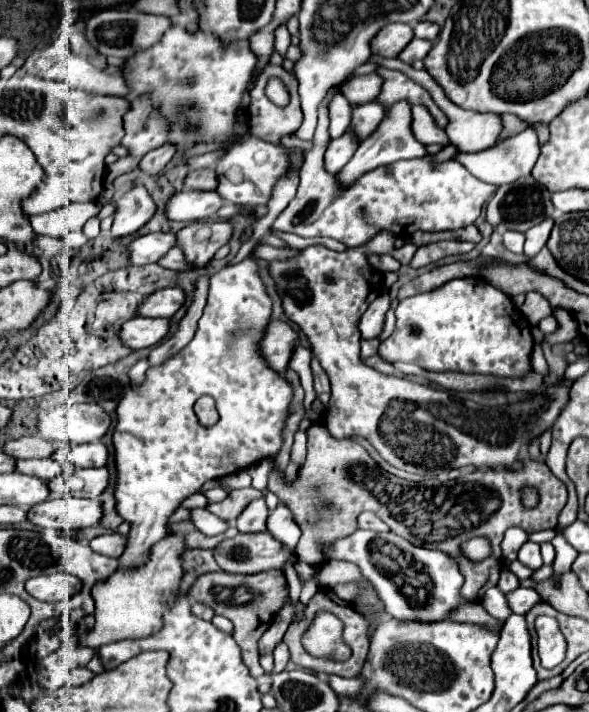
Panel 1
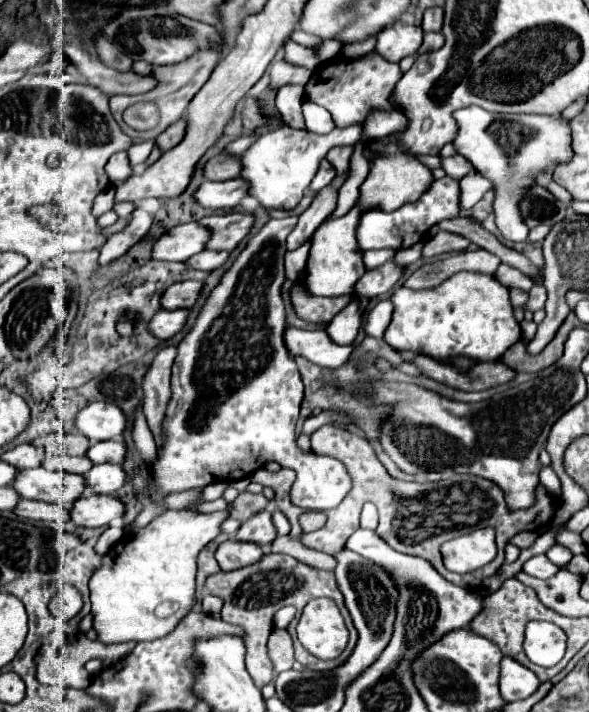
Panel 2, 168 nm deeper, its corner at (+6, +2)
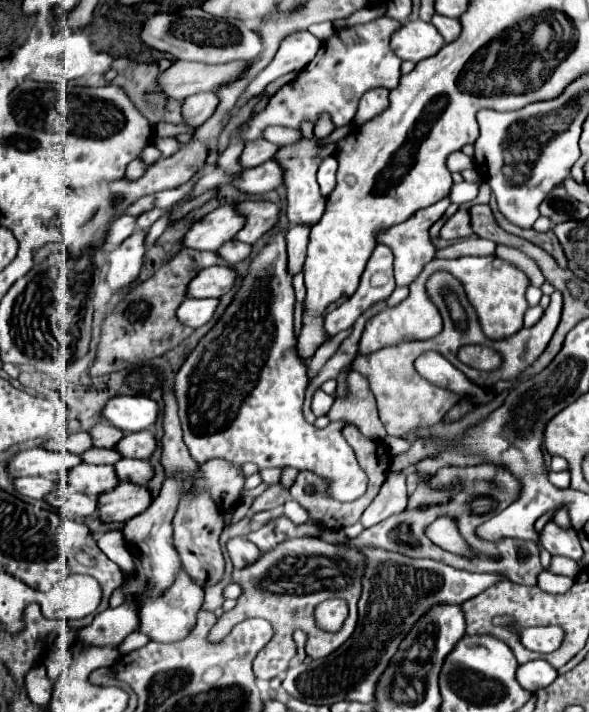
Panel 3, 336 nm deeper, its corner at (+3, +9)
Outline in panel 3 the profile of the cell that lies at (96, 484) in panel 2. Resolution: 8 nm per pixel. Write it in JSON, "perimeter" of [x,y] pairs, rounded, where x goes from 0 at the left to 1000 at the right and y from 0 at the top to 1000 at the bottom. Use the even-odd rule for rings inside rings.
{"perimeter":[[[205,645],[195,650],[199,667],[205,676],[222,676],[222,678],[253,678],[260,673],[260,650],[256,647],[239,647],[239,645]]]}

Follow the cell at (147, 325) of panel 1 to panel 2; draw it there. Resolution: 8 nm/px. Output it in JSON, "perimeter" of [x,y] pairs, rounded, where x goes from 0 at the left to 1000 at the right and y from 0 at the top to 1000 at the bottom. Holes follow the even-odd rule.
{"perimeter":[[[268,435],[255,449],[255,469],[268,478],[285,478],[309,463],[319,447],[319,435]]]}

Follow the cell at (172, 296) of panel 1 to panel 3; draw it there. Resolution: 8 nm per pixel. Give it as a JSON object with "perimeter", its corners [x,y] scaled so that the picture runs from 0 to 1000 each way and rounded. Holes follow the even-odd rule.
{"perimeter":[[[365,372],[338,381],[321,397],[321,417],[375,417],[392,409],[402,392],[402,381],[389,372]]]}

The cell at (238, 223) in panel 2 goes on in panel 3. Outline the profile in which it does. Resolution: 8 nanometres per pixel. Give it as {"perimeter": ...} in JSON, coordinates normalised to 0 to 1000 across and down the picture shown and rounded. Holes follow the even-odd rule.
{"perimeter":[[[413,282],[406,285],[406,296],[416,299],[419,313],[399,333],[413,341],[436,341],[450,327],[457,327],[474,308],[474,288],[460,282]]]}

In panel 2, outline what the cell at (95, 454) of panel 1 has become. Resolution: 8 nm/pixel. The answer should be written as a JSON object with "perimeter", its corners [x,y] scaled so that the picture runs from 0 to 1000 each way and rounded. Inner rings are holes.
{"perimeter":[[[177,618],[177,621],[160,621],[146,632],[146,643],[156,649],[158,654],[187,649],[187,652],[204,652],[211,643],[214,626],[207,618]]]}

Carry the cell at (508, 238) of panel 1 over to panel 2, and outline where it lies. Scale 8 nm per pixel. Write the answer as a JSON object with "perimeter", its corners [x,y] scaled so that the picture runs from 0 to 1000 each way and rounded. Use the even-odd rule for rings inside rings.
{"perimeter":[[[812,149],[774,154],[771,169],[778,174],[778,191],[767,199],[774,213],[791,219],[818,247],[839,256],[839,301],[846,323],[859,337],[890,340],[896,334],[896,317],[886,312],[879,284],[910,247],[971,219],[964,171],[951,169],[947,163],[920,160],[852,163],[825,157]]]}

